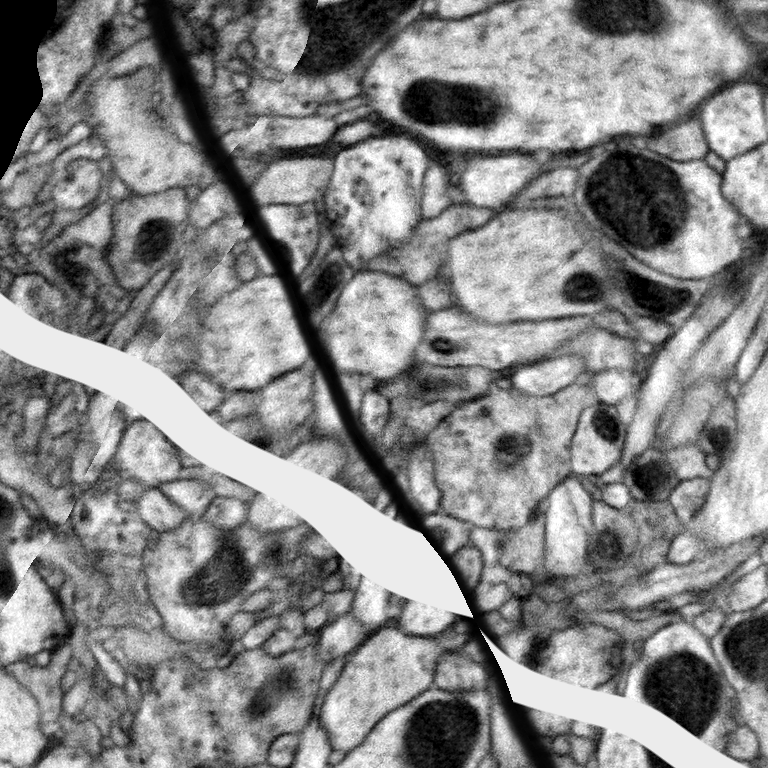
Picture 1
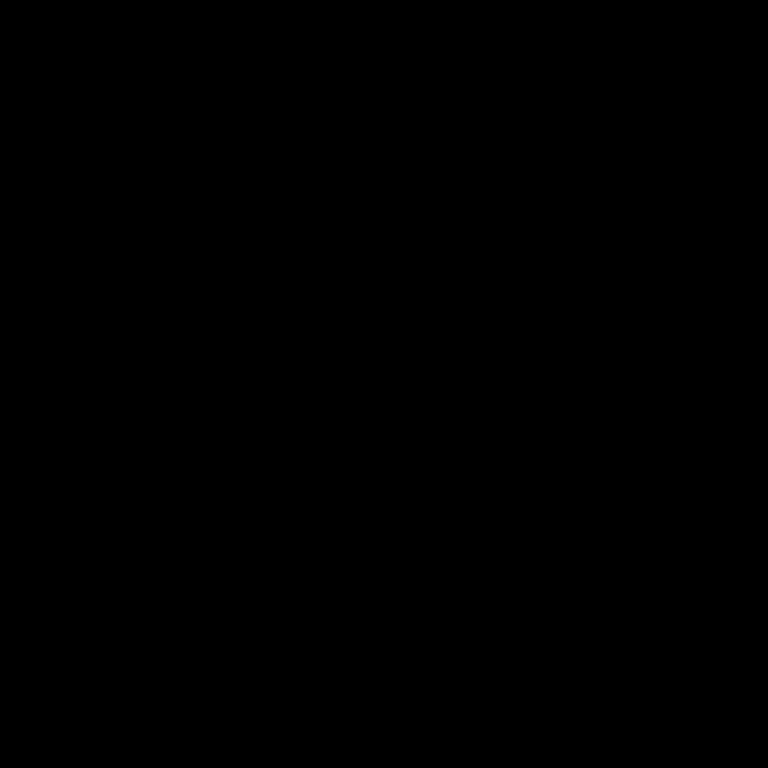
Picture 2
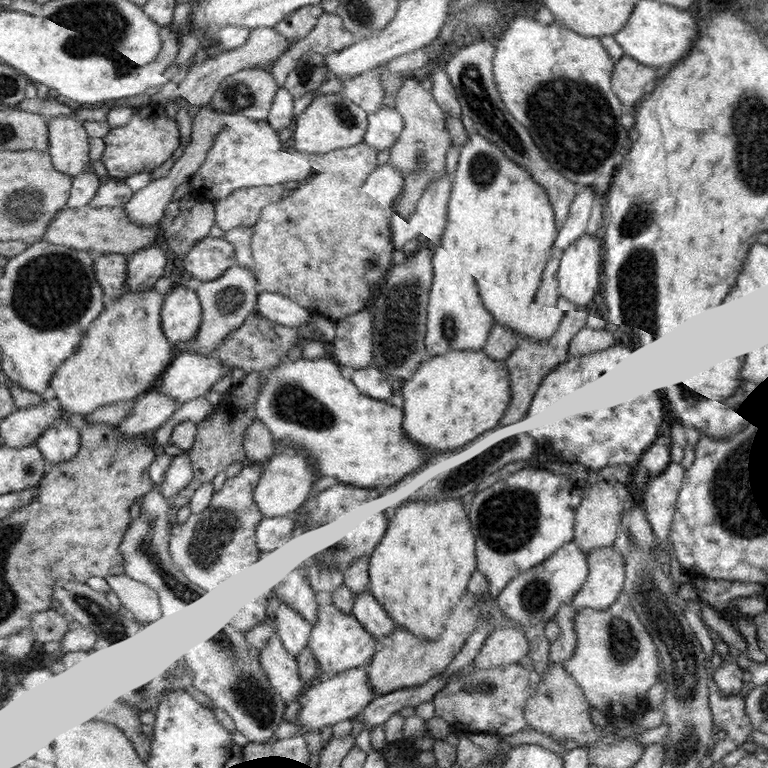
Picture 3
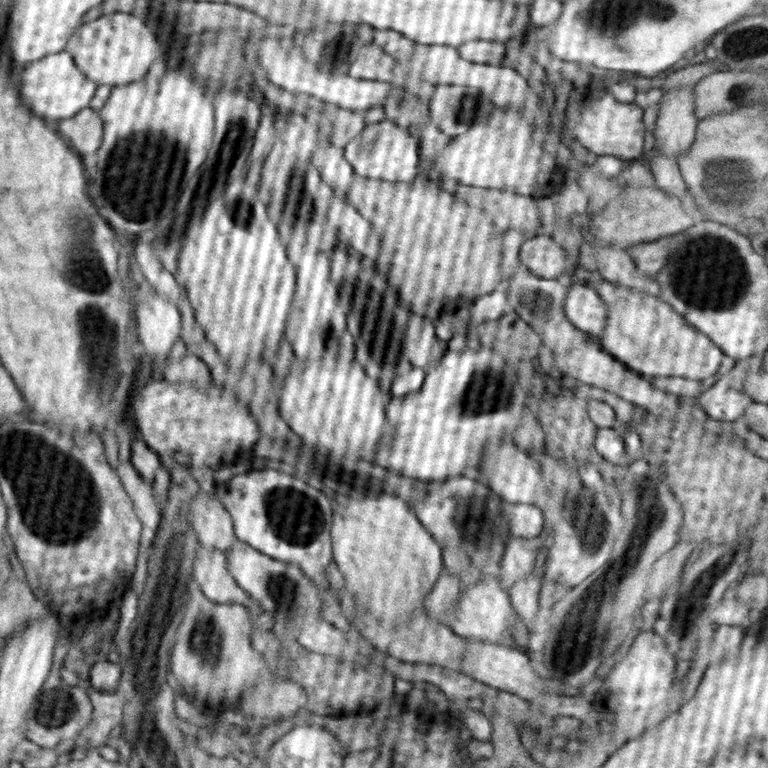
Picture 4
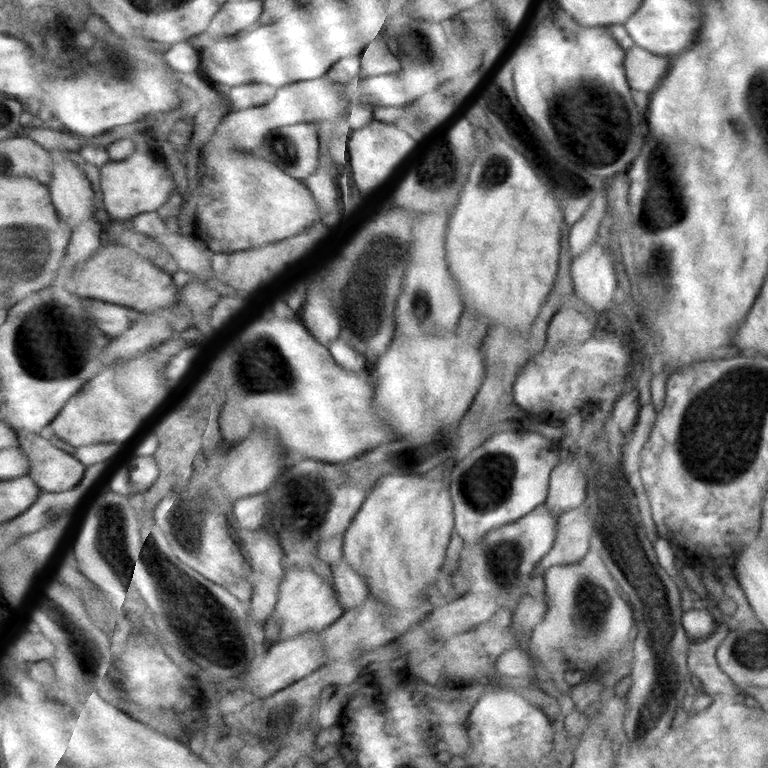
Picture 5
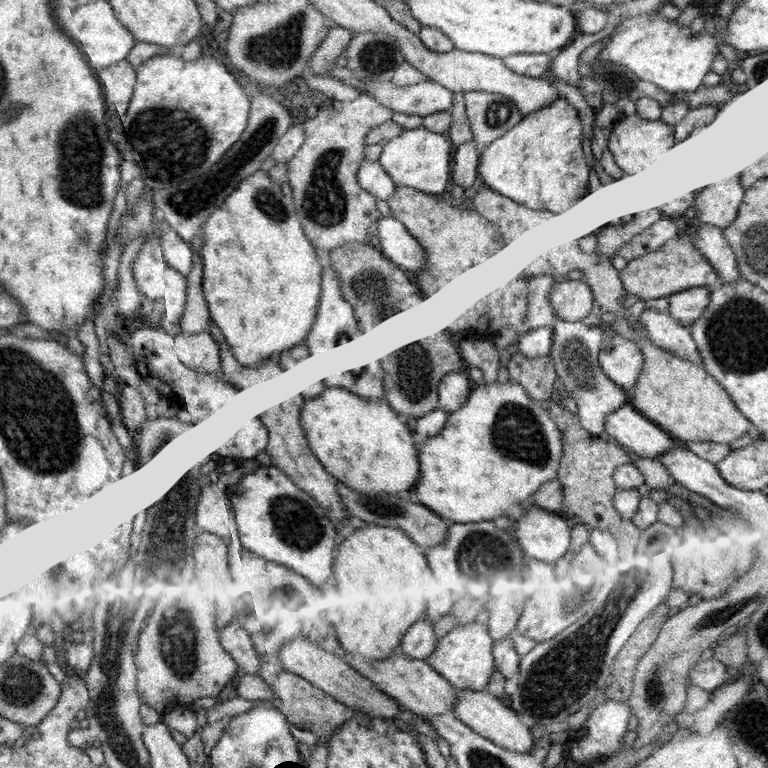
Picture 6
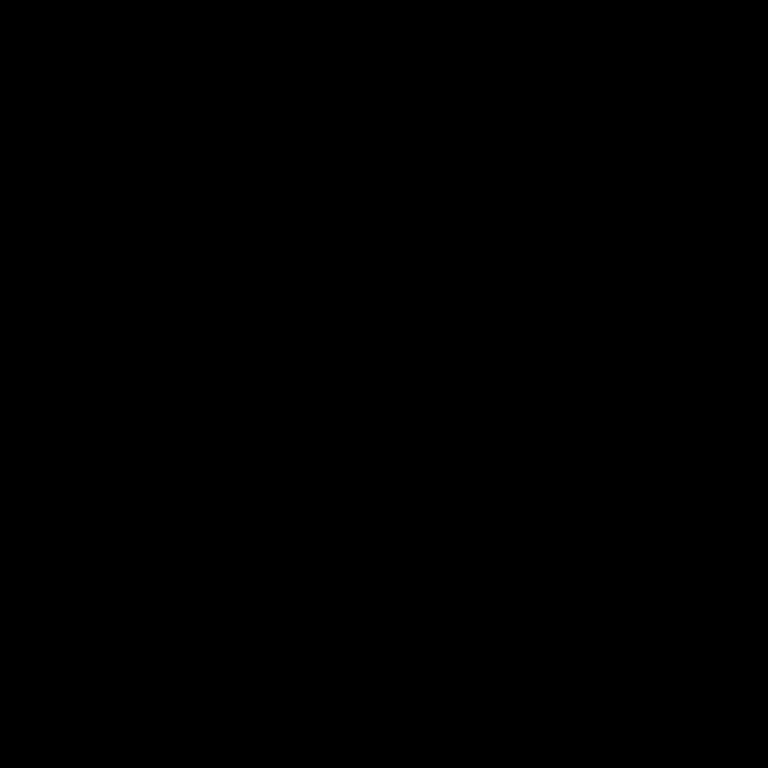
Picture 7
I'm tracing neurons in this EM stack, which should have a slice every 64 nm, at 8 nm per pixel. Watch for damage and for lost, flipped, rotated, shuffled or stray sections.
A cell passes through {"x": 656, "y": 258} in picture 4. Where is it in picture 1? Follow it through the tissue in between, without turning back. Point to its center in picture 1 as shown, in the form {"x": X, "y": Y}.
{"x": 457, "y": 670}

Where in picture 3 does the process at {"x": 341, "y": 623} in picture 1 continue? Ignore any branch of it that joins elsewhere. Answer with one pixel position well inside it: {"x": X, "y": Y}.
{"x": 153, "y": 409}

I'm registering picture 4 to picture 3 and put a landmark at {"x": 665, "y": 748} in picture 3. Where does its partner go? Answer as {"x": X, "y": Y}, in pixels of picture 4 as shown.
{"x": 174, "y": 738}

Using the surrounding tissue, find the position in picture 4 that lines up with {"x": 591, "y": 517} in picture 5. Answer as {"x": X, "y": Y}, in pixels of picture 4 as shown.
{"x": 195, "y": 562}

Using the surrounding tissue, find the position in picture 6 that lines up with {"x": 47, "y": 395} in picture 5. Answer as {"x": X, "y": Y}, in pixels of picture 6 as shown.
{"x": 747, "y": 390}

